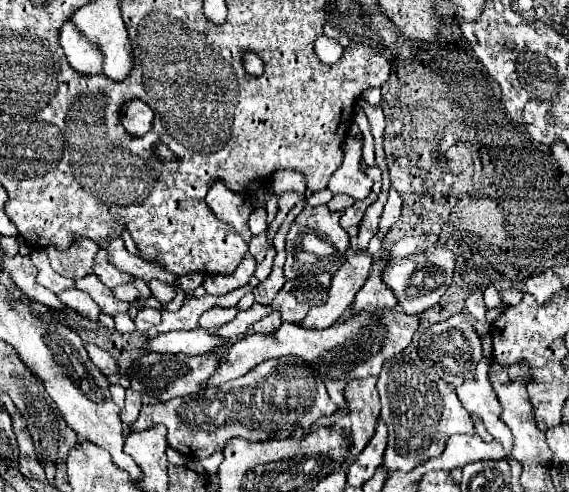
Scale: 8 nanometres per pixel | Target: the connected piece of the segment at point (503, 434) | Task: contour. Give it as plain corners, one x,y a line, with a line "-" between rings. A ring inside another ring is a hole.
484,356
474,372
474,378
466,380
462,386
456,388
456,394
462,402
462,406
470,412
476,414
486,430
500,440
500,444
506,450
506,458
510,458
512,452
512,432
508,430
508,426
504,426
504,422
500,422
500,402
496,400
496,394
492,392
490,380
488,380
488,358

